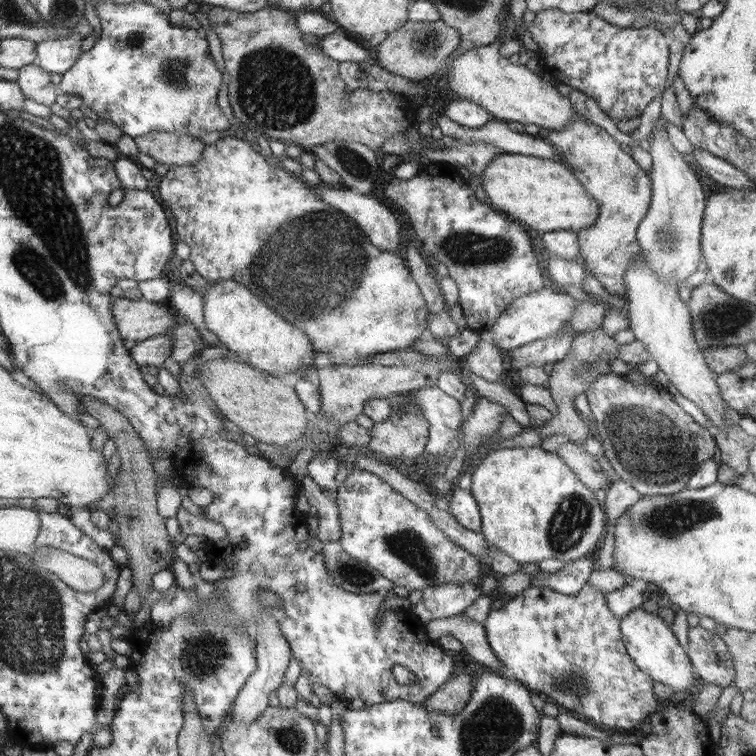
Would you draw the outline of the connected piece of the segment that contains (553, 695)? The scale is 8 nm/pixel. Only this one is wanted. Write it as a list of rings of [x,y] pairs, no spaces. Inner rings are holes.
[[[589,584],[578,594],[570,595],[535,586],[524,589],[502,608],[491,610],[483,627],[492,652],[505,666],[507,674],[523,682],[528,690],[580,717],[586,716],[588,722],[597,727],[630,730],[656,713],[661,700],[652,693],[654,680],[651,675],[640,670],[631,658],[624,642],[621,621],[608,607],[607,593]]]

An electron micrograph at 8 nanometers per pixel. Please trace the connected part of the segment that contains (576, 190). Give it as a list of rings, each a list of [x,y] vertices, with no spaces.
[[[502,153],[496,155],[483,170],[483,188],[490,198],[489,205],[508,214],[510,218],[531,228],[536,234],[559,230],[571,230],[577,233],[580,229],[592,226],[599,217],[599,203],[587,191],[583,183],[575,177],[574,171],[564,162],[556,159],[538,158],[534,155]]]

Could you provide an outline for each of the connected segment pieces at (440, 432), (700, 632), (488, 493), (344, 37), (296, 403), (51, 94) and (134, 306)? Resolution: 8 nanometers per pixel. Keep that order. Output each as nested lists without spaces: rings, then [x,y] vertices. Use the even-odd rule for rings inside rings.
[[[428,387],[414,392],[410,401],[418,405],[429,424],[429,439],[425,444],[425,452],[442,454],[454,440],[462,424],[459,400],[438,387]]]
[[[700,625],[689,628],[685,650],[705,683],[727,687],[735,681],[733,658],[720,635]]]
[[[539,446],[501,448],[490,451],[469,472],[472,475],[470,491],[455,484],[448,496],[448,511],[462,526],[480,531],[489,544],[516,562],[538,564],[547,558],[558,558],[567,564],[594,552],[598,538],[602,536],[605,510],[600,508],[594,493],[558,454],[546,452]]]
[[[343,30],[324,36],[317,44],[322,48],[324,54],[340,63],[346,61],[370,61],[374,63],[368,50]]]
[[[224,358],[204,362],[200,371],[202,384],[220,414],[224,412],[223,416],[256,441],[284,447],[303,438],[308,430],[310,418],[307,408],[296,395],[295,388],[288,386],[282,379],[258,371],[247,363]]]
[[[35,63],[23,66],[15,81],[25,98],[35,100],[44,106],[52,106],[58,98],[58,86],[52,83],[51,73]]]
[[[117,297],[112,306],[120,338],[128,340],[130,344],[164,335],[176,325],[174,314],[163,302],[159,304],[144,298],[131,300]]]

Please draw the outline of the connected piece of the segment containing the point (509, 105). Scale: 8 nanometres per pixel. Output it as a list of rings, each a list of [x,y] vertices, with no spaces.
[[[479,46],[450,58],[450,62],[442,84],[448,84],[460,98],[479,104],[499,121],[535,124],[543,132],[562,131],[579,114],[569,97],[562,96],[547,76],[536,74],[526,65],[510,64],[498,54],[498,46]]]

